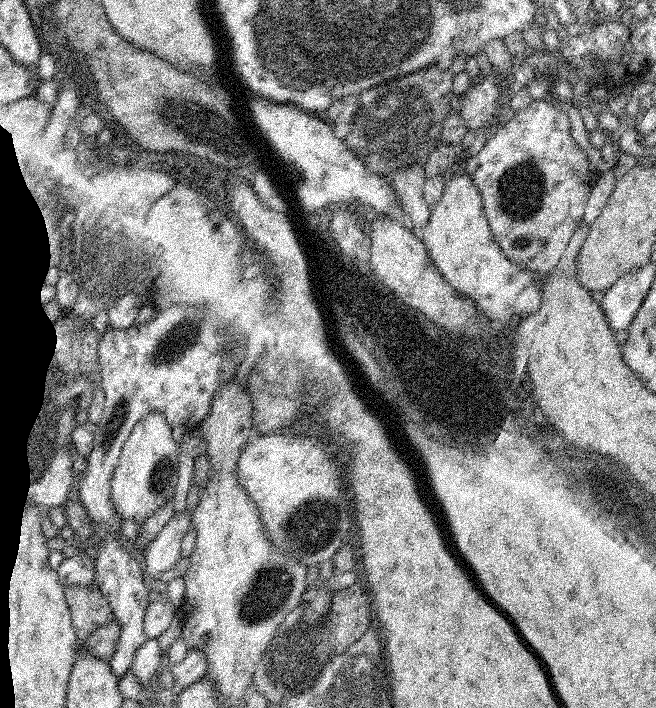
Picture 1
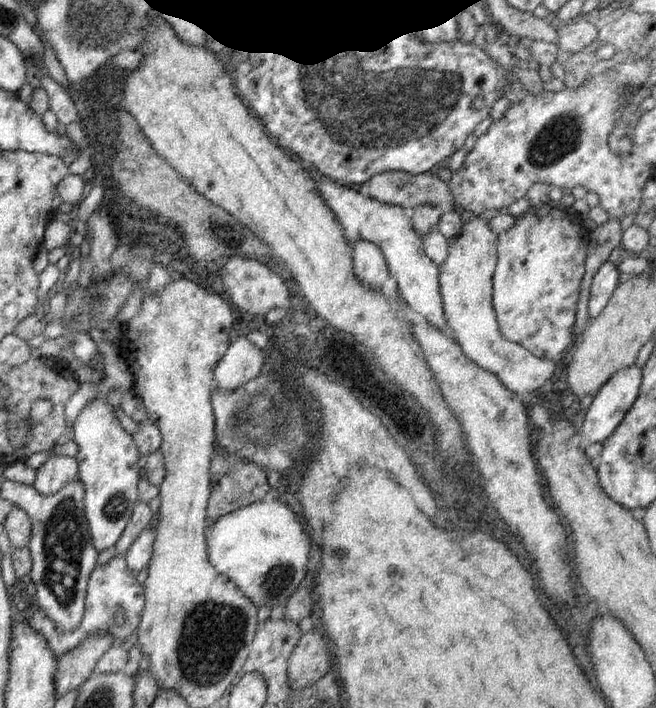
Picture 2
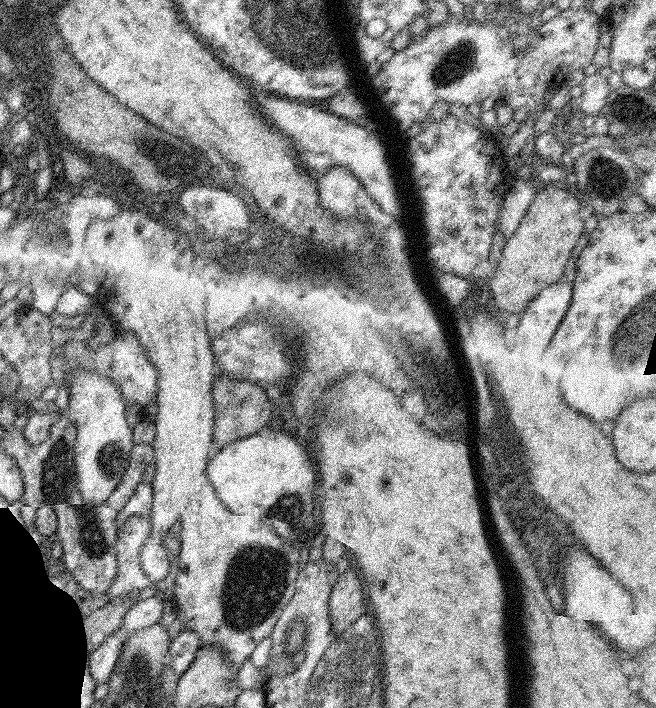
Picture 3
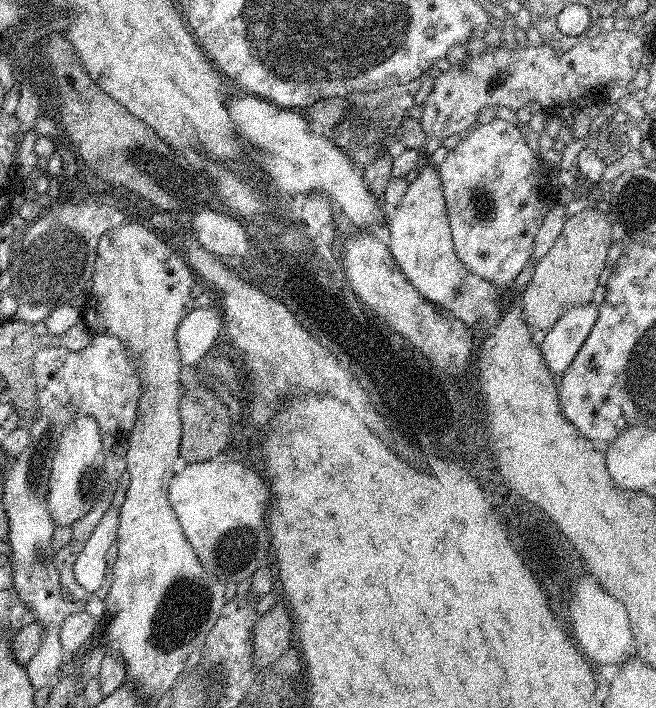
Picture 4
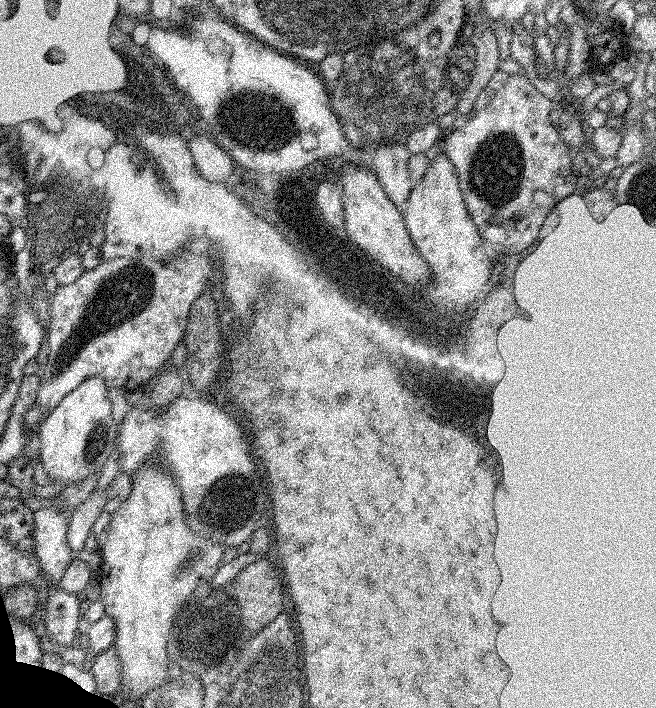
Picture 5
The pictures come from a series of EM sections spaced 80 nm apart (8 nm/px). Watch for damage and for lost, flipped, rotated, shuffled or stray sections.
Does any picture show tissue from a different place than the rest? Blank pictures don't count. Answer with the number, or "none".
none

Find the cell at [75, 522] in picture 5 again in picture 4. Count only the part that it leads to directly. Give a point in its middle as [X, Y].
[90, 569]

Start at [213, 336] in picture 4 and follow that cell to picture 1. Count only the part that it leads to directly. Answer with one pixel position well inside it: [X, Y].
[174, 364]

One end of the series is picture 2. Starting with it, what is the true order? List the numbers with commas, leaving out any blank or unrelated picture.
2, 3, 4, 1, 5

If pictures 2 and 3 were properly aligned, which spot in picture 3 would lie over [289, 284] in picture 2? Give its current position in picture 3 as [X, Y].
[253, 210]

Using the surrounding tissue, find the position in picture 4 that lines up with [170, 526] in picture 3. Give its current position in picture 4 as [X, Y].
[109, 541]

